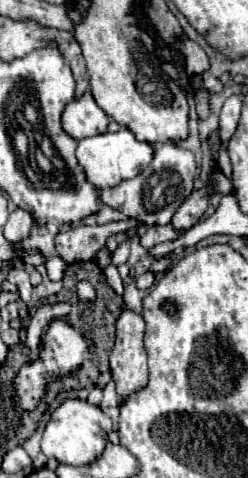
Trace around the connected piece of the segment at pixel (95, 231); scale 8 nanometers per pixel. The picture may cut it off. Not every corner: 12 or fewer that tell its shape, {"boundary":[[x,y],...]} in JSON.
{"boundary":[[137,220],[59,232],[55,248],[67,264],[93,260],[111,234]]}

